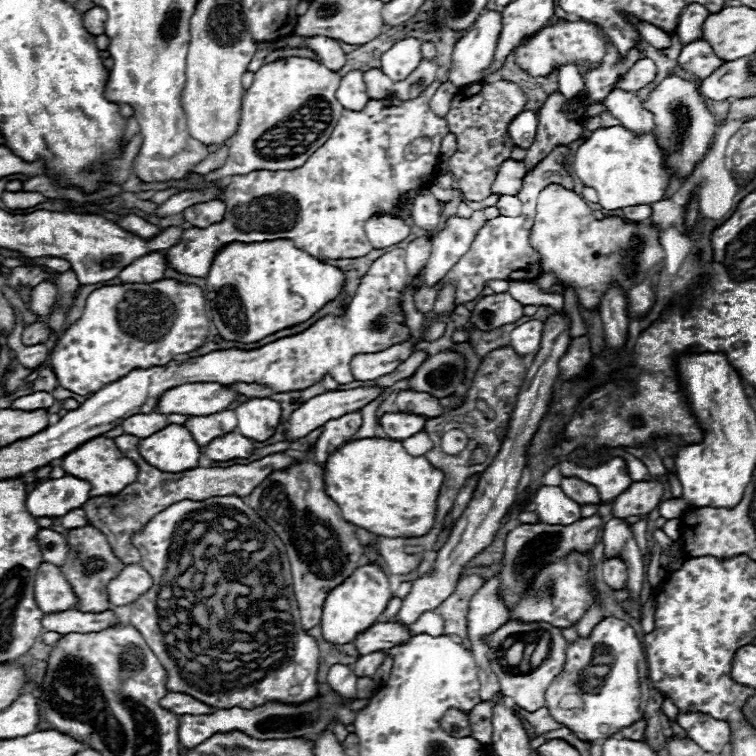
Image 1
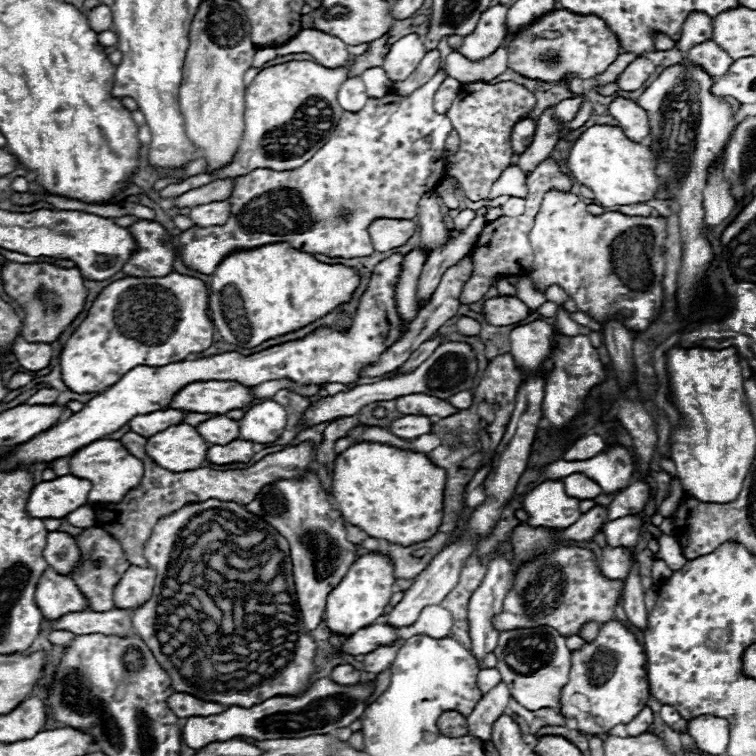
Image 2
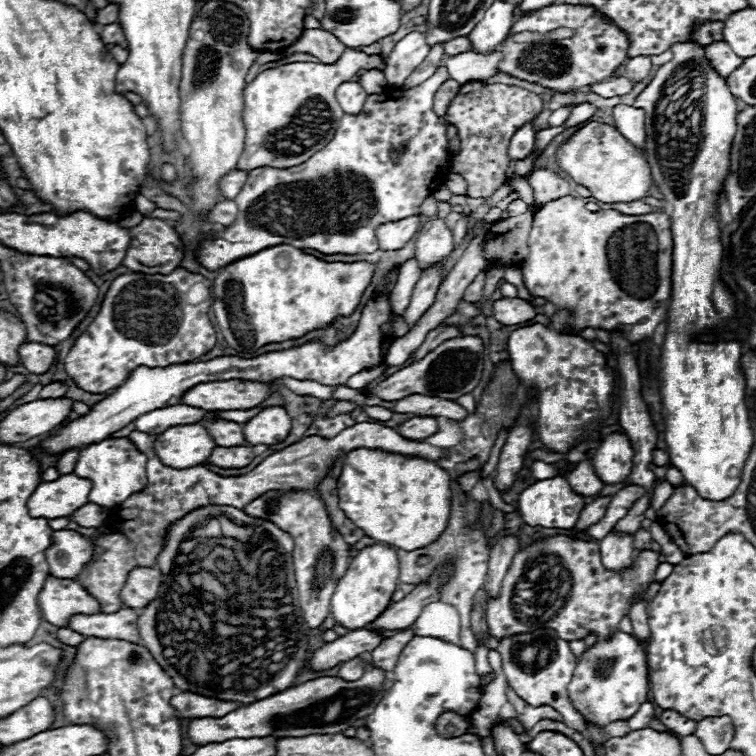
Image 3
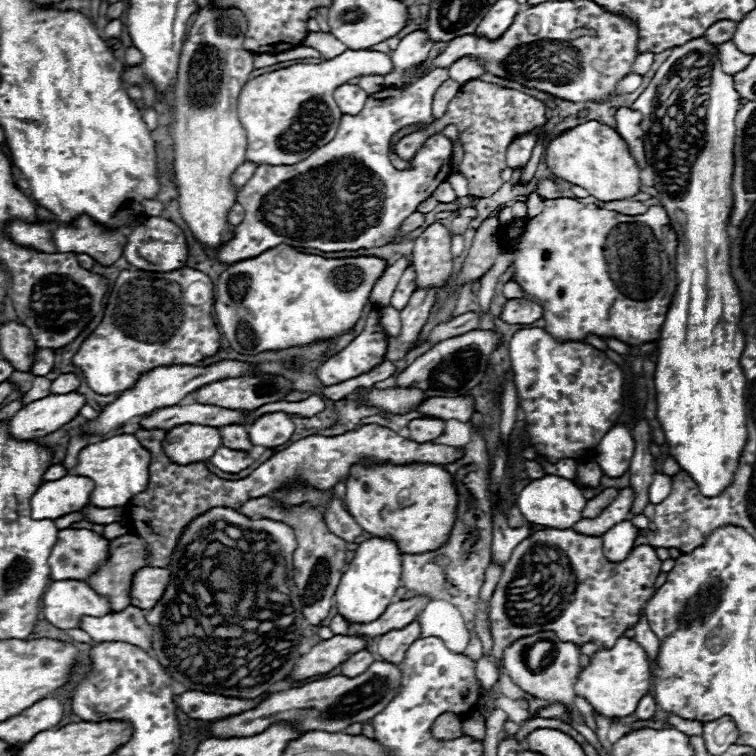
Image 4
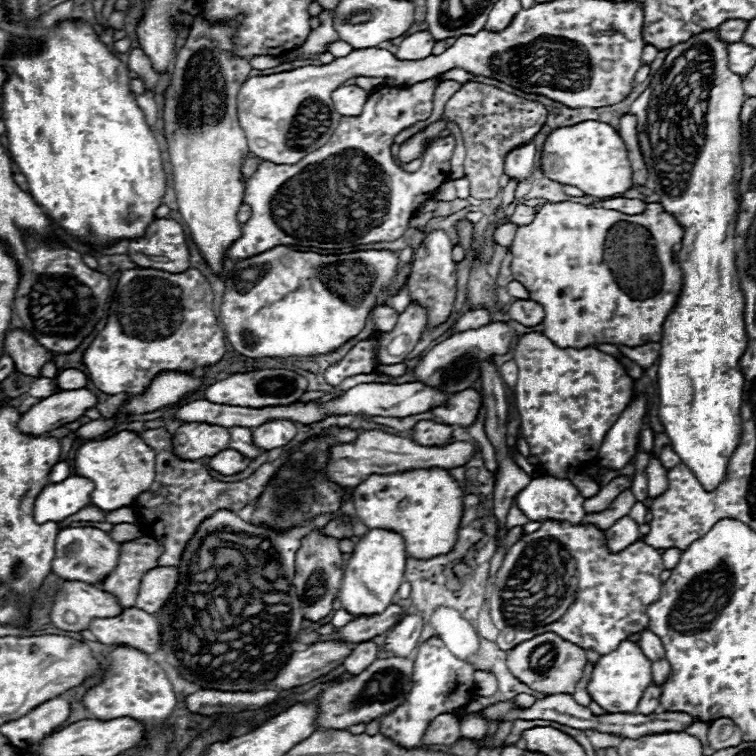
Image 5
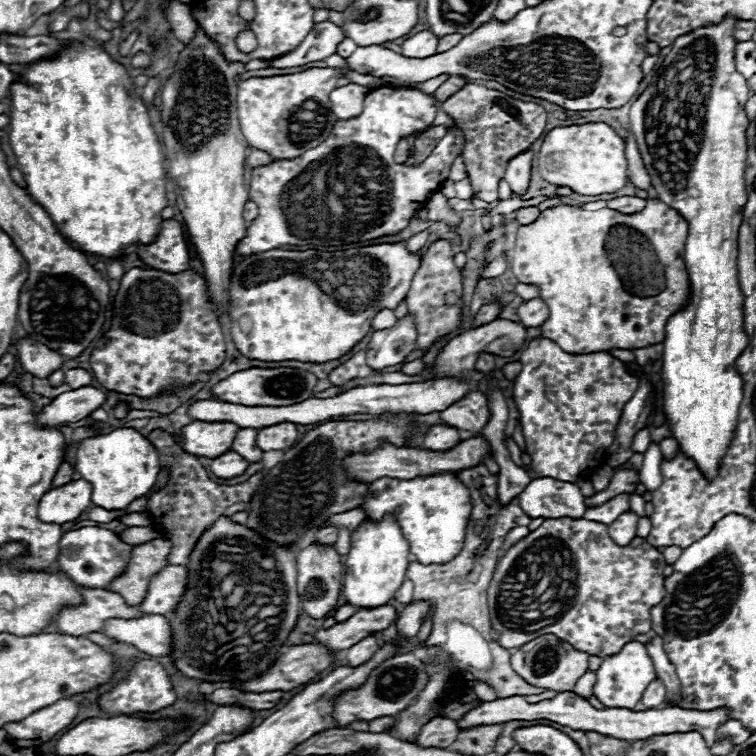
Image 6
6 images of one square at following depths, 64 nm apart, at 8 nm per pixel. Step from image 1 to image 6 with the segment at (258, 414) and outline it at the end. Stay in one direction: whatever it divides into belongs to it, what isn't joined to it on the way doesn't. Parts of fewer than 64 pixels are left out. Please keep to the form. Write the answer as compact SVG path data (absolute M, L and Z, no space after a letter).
M282 422L282 424L260 428L258 434L256 434L256 444L264 452L268 452L268 450L284 450L284 448L290 448L296 442L296 436L298 436L296 424Z

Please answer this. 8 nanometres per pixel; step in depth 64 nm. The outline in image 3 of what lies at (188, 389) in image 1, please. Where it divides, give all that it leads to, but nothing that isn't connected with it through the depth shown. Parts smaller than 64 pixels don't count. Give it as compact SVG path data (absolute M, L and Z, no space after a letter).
M222 380L222 382L202 382L190 388L180 402L186 406L200 406L202 410L248 410L264 402L268 396L272 396L274 390L270 390L270 382L248 382L248 380Z

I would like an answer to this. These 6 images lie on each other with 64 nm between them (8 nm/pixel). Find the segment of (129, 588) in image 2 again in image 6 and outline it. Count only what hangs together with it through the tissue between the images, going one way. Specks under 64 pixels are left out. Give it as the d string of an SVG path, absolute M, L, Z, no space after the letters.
M166 566L150 578L146 596L140 610L146 614L166 614L182 598L188 580L188 570L184 566Z

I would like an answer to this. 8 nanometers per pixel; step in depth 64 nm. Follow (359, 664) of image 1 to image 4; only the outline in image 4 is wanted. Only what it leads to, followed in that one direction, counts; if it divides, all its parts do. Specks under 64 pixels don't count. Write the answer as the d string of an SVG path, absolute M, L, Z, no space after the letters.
M414 620L412 624L400 628L400 630L392 630L384 636L380 636L378 640L378 654L380 658L384 658L384 662L392 662L392 664L400 664L400 660L404 658L406 650L410 648L410 644L420 638L420 626Z

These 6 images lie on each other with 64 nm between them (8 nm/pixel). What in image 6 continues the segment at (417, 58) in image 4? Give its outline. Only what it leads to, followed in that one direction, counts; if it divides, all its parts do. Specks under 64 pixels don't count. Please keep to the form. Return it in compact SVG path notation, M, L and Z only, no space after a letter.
M424 30L404 40L400 54L404 54L406 58L428 58L436 54L436 46L438 46L438 38L430 30Z

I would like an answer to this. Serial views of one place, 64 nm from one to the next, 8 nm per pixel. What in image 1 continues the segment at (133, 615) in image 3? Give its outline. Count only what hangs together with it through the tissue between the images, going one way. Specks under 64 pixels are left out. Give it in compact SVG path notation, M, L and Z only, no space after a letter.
M64 610L54 614L44 614L42 628L46 632L58 632L58 634L70 634L70 632L98 632L116 622L116 616L106 610L100 614L92 612L80 612L80 610Z

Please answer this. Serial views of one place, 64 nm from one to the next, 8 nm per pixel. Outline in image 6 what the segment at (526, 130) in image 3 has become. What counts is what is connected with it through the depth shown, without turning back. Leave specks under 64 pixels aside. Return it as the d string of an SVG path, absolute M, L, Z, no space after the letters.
M528 148L528 150L524 150L524 154L518 154L516 158L512 158L506 166L506 176L504 178L516 194L524 194L526 188L528 188L532 160L534 160L534 152Z

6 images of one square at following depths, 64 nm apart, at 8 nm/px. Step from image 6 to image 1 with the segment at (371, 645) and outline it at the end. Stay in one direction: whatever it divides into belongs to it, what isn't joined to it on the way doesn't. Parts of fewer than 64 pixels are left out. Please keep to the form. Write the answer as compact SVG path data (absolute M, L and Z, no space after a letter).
M334 664L328 672L330 690L336 690L336 694L344 700L354 700L356 698L356 680L358 680L358 676L352 672L350 666Z

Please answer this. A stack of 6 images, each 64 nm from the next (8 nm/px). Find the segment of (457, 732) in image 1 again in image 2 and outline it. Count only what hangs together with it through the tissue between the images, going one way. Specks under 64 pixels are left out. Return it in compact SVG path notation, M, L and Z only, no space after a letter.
M448 710L438 718L438 728L444 736L452 736L452 738L470 734L468 724L466 724L466 716L462 716L460 712L454 712L454 710Z

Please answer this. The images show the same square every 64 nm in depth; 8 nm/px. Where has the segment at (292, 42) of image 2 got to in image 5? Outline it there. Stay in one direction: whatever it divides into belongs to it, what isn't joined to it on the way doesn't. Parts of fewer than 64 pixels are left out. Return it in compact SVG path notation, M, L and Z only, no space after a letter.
M336 40L336 42L330 42L330 44L328 44L328 52L330 52L332 56L340 58L340 56L350 54L350 52L352 52L352 46L346 44L346 42L342 42L342 40Z

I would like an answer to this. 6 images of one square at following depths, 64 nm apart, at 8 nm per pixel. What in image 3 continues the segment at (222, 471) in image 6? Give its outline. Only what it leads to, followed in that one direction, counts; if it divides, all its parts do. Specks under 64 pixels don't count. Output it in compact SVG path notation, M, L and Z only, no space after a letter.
M216 446L208 462L220 468L242 468L242 466L248 466L252 458L254 458L252 446L232 446L232 448Z

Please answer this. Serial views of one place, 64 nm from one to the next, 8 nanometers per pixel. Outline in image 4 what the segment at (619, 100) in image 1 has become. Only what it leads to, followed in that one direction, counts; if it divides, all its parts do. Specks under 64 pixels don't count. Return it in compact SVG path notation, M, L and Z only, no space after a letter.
M618 108L616 110L616 132L626 140L630 146L630 152L638 160L640 166L646 166L644 162L644 132L642 132L642 114L632 108Z

